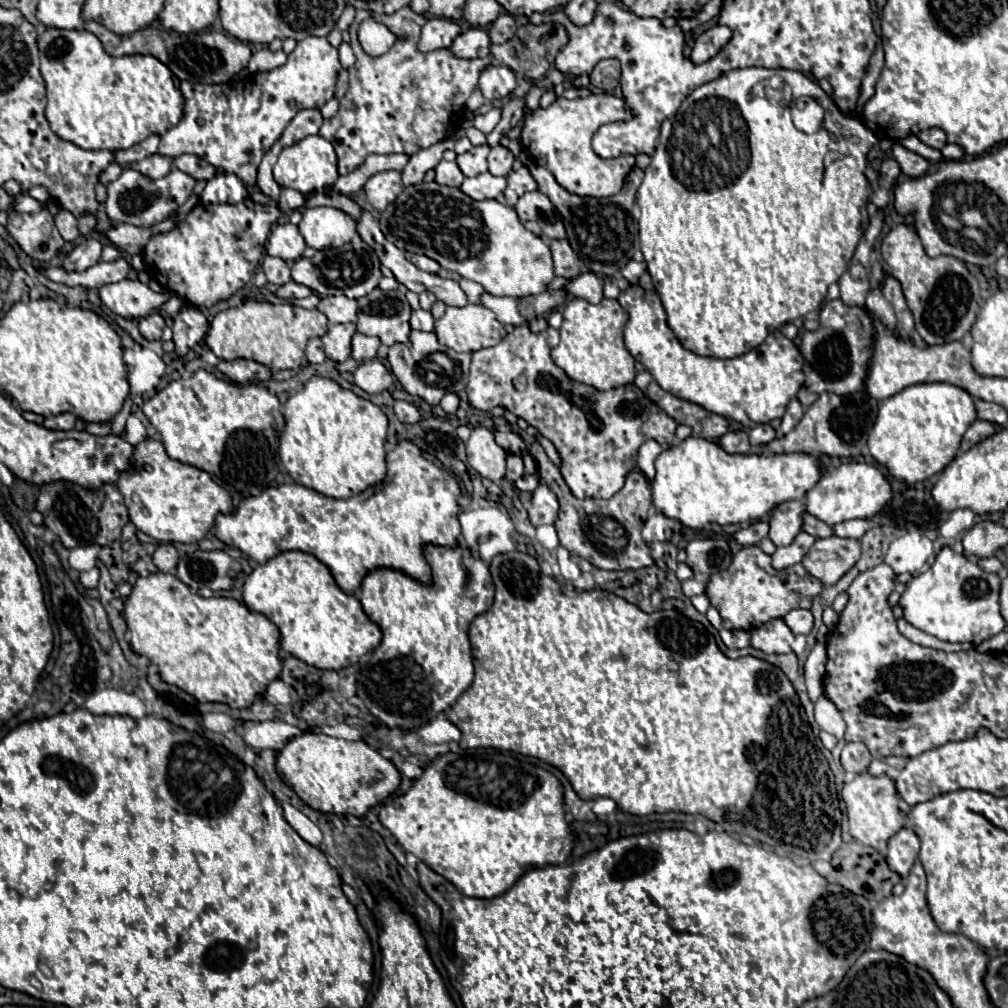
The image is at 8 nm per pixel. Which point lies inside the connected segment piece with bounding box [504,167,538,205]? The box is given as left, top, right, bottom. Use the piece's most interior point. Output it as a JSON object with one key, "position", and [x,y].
{"position":[519,182]}

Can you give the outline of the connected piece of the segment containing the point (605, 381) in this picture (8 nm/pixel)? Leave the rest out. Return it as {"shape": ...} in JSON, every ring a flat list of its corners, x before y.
{"shape":[[572,297,568,299,562,315,564,321,560,327,560,343,552,349,552,361,570,379,600,391,616,389,634,381,634,359,622,341,628,313,616,299,602,299,598,305,592,305,586,299]]}

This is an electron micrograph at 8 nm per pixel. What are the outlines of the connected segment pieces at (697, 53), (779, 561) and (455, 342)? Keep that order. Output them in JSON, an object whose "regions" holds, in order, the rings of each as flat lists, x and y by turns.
{"regions":[[[714,25,706,33,702,33,696,39,696,45,694,45,692,55,690,55,692,63,700,65,700,63,706,63,708,59,716,57,718,51,730,41,730,37,732,37,732,31,728,27,722,27,722,25]],[[790,543,786,547,778,547,776,553,772,555,772,567,776,569,788,569,796,563,800,563,804,557,804,549,798,547,796,543]],[[484,305,448,307,444,317,436,321,438,341,454,351,474,353,500,343,506,327]]]}

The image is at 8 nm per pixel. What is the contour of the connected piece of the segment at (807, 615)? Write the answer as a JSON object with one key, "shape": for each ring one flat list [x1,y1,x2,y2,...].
{"shape":[[792,609,786,617,784,623,790,627,794,635,808,635,812,629,812,613,808,609]]}

